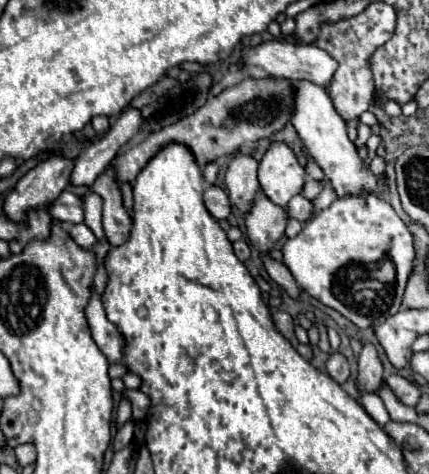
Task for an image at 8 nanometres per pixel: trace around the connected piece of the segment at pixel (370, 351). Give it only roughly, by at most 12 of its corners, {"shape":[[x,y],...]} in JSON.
{"shape":[[363,345],[359,355],[357,389],[377,393],[383,365],[377,349]]}

